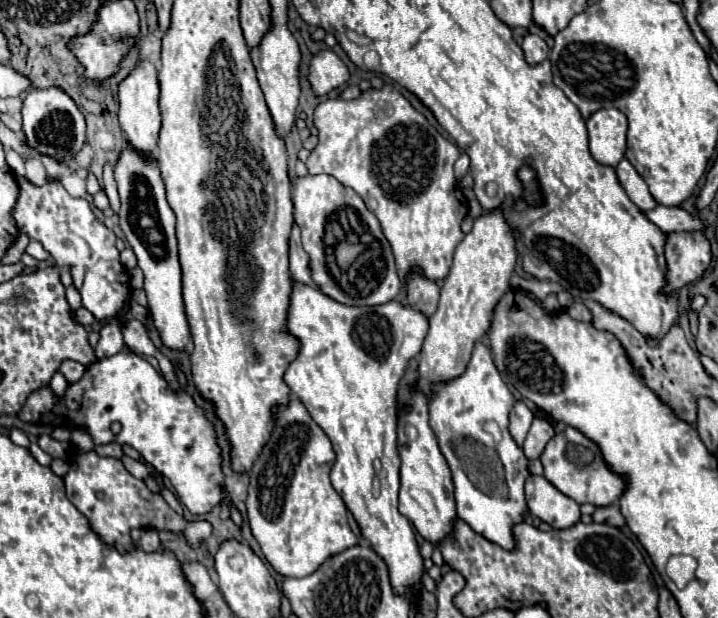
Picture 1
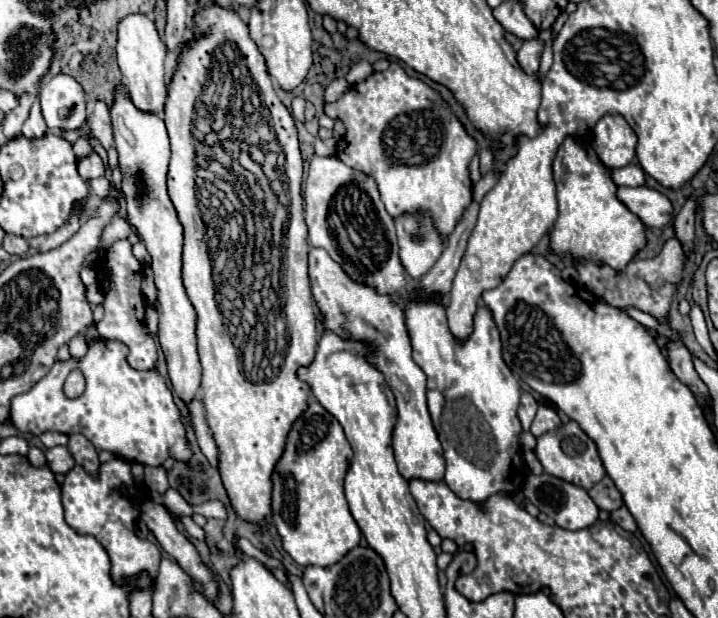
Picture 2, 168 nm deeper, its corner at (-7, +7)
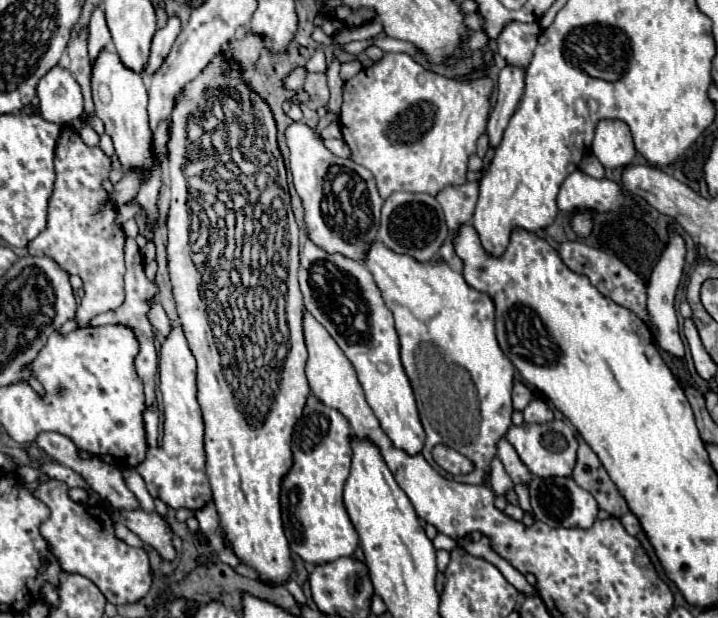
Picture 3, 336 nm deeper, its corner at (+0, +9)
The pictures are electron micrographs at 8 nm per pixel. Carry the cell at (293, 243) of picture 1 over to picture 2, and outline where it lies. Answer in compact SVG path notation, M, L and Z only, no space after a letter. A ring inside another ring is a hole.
M310 248L310 286L312 286L312 296L314 296L314 306L318 312L320 322L332 330L336 336L342 340L354 340L366 344L366 360L384 374L386 384L396 396L398 404L398 420L392 430L392 448L394 456L398 462L400 474L408 480L408 476L424 476L424 480L442 480L444 478L444 454L440 452L440 442L436 436L436 430L432 426L432 420L428 416L428 406L426 406L426 376L422 368L412 360L412 344L408 340L408 330L404 324L404 310L396 302L392 294L378 294L374 286L362 284L352 280L338 262L334 262L326 250L322 248ZM398 382L404 386L406 394L398 388Z

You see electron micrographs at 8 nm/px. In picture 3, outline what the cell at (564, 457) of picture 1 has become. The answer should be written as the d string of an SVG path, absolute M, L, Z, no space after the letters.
M553 420L547 424L523 424L511 426L505 436L517 450L523 464L529 468L533 476L549 478L549 476L571 476L573 466L577 464L577 436L575 428L563 420Z

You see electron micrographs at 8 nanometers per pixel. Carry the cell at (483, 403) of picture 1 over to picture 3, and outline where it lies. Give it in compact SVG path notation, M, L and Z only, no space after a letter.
M379 242L371 246L365 266L371 270L395 318L401 360L427 434L423 458L441 476L451 478L431 456L433 446L451 446L473 462L473 472L453 478L461 484L483 484L491 472L491 460L497 456L497 442L507 434L513 414L513 364L497 344L491 298L473 290L463 274L453 272L445 262L423 264L411 256L395 254Z

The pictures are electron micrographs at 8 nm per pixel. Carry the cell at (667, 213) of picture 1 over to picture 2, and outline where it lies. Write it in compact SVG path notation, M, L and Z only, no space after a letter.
M618 186L616 188L616 198L632 212L636 214L646 226L666 226L672 220L672 204L670 200L650 188L628 188L628 186Z

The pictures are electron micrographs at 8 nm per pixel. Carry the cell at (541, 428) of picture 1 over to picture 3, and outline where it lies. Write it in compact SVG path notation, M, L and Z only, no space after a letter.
M531 400L529 406L523 410L523 416L525 416L525 422L551 422L553 420L553 412L551 408L547 406L545 400Z

